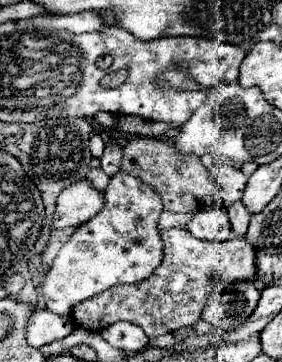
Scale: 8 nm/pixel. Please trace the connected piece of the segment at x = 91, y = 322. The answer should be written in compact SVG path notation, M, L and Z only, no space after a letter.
M169 228L169 230L161 230L159 232L161 240L163 240L163 260L157 266L157 270L137 282L137 284L117 284L89 300L83 300L79 304L73 306L71 318L75 322L75 326L85 328L89 332L101 332L107 326L111 326L113 322L131 322L131 324L139 324L145 334L149 336L149 340L167 334L167 332L177 332L179 328L185 326L193 326L199 318L201 318L201 310L205 306L205 294L207 292L223 292L225 288L229 288L233 282L237 280L255 280L255 250L251 244L247 244L241 238L235 240L225 240L225 242L203 242L193 238L187 230L181 228Z

